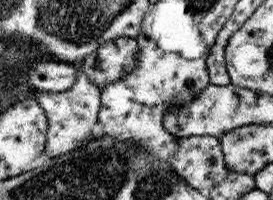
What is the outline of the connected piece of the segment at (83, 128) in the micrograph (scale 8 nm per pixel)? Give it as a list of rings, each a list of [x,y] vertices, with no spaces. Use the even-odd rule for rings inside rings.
[[[81,69],[77,70],[76,83],[63,92],[36,93],[35,99],[49,116],[49,143],[46,146],[47,159],[66,155],[91,140],[92,127],[96,125],[101,106],[101,89],[90,81],[90,75]]]

